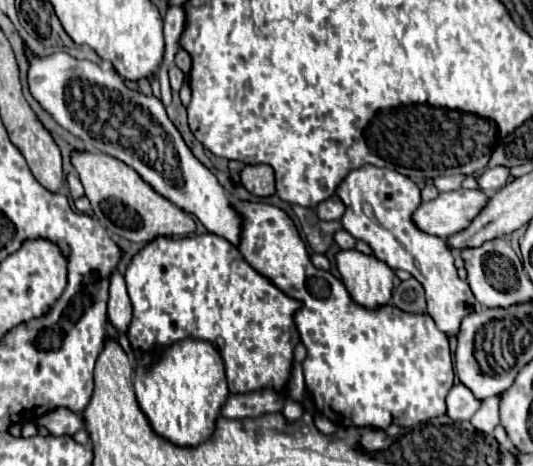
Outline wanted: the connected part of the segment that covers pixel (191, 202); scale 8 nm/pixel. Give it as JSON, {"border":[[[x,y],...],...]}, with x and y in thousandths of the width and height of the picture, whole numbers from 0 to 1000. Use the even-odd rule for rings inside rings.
{"border":[[[45,97],[45,118],[53,131],[56,200],[79,225],[79,234],[86,234],[101,251],[101,260],[113,273],[120,273],[124,281],[131,281],[135,290],[154,298],[161,315],[173,315],[184,328],[199,328],[199,333],[210,333],[210,337],[233,345],[304,423],[323,431],[341,453],[364,457],[394,500],[405,500],[405,504],[428,513],[435,526],[450,521],[454,474],[450,474],[447,457],[432,444],[432,418],[413,401],[409,384],[349,315],[341,290],[315,255],[311,234],[300,212],[274,208],[266,200],[248,200],[214,152],[191,152],[180,135],[146,131],[116,109],[86,118],[86,122],[71,122]],[[285,260],[296,268],[296,277],[285,277]]]}

